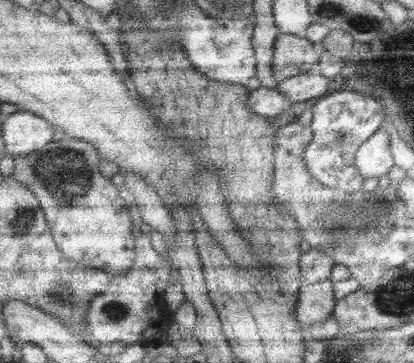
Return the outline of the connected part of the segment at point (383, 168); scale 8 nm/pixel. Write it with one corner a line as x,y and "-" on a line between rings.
381,128
357,152
357,168
367,178
375,178
375,176
389,174
393,166
395,166
395,156
393,156
393,150
391,150
389,132

